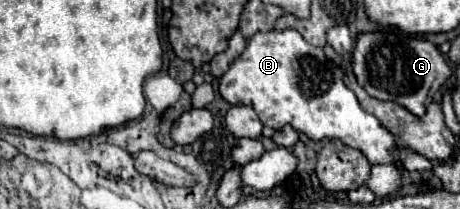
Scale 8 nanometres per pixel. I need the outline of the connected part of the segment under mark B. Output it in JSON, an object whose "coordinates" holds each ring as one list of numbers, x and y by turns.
{"coordinates":[[284,29,252,35,242,55,220,77,218,91,230,105,254,107,258,119,276,131,292,125,314,141,340,139,348,147,360,149,372,165,394,163,390,155,390,149,396,147,394,135,360,107,354,91,344,85,342,77,342,67,330,61,320,47,306,43,298,31]]}

